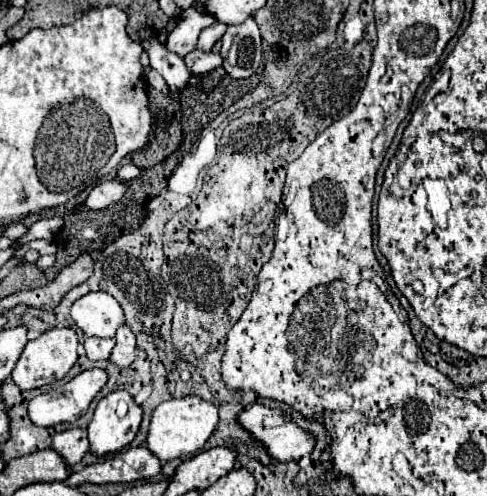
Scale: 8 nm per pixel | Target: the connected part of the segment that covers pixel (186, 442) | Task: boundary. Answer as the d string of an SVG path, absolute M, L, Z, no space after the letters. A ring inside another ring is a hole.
M185 396L185 398L179 398L179 400L171 398L167 402L161 402L151 414L149 432L147 432L147 448L161 462L191 456L191 454L195 454L203 448L203 444L215 432L217 422L219 422L217 408L211 402L205 402L197 396Z

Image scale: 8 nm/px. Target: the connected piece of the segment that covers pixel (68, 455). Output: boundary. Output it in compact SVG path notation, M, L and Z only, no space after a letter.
M71 428L65 432L55 434L51 448L55 452L61 454L63 462L67 466L75 466L81 462L81 458L87 454L89 450L89 440L87 440L87 432L81 428Z

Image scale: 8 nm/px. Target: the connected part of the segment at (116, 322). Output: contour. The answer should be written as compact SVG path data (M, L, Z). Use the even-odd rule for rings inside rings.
M89 292L73 302L71 318L85 336L115 338L115 330L123 324L123 310L107 292Z

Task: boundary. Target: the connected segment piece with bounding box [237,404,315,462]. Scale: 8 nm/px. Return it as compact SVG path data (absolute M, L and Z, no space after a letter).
M251 404L247 406L239 416L237 422L241 424L241 428L245 428L245 432L249 432L261 446L265 446L265 450L269 452L271 458L275 458L277 462L289 462L289 460L299 460L303 456L307 456L313 446L315 440L311 434L307 434L305 430L301 430L287 414L283 414L281 410L273 410L261 404Z

